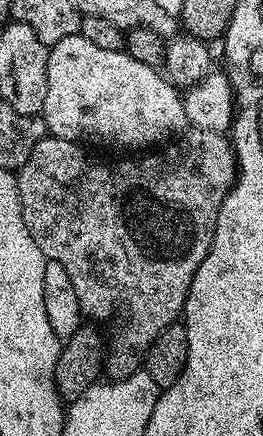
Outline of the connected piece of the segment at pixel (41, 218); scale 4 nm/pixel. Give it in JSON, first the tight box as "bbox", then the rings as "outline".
{"bbox":[17,128,237,380],"outline":[[[194,128],[184,130],[170,144],[164,145],[154,152],[147,152],[142,156],[123,156],[127,158],[119,158],[116,162],[106,162],[105,159],[98,158],[97,155],[90,154],[87,150],[82,150],[83,148],[80,143],[70,142],[64,138],[54,136],[42,138],[37,144],[37,148],[33,148],[29,160],[25,160],[23,167],[17,171],[19,199],[21,200],[21,212],[25,216],[25,224],[33,236],[33,240],[37,240],[37,248],[41,248],[41,252],[49,262],[61,264],[61,268],[65,268],[65,272],[69,272],[69,280],[73,280],[73,288],[77,291],[77,300],[81,300],[84,319],[100,324],[99,322],[107,322],[110,318],[119,317],[119,323],[116,324],[111,338],[109,334],[109,341],[105,346],[106,377],[118,380],[136,374],[141,369],[145,362],[146,352],[155,343],[159,333],[165,328],[176,325],[177,319],[182,315],[183,305],[187,303],[187,293],[193,284],[197,268],[201,268],[205,256],[211,251],[215,225],[219,219],[219,209],[223,198],[237,181],[237,159],[235,150],[231,147],[231,139],[226,133]]]}

